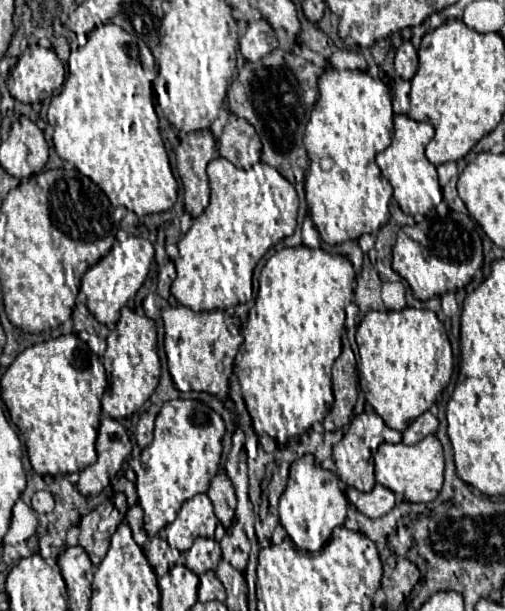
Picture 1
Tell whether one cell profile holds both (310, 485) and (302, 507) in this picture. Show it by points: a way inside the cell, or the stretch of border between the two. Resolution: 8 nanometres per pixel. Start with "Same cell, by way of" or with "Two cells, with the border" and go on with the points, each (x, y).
Same cell, by way of (305, 494)

